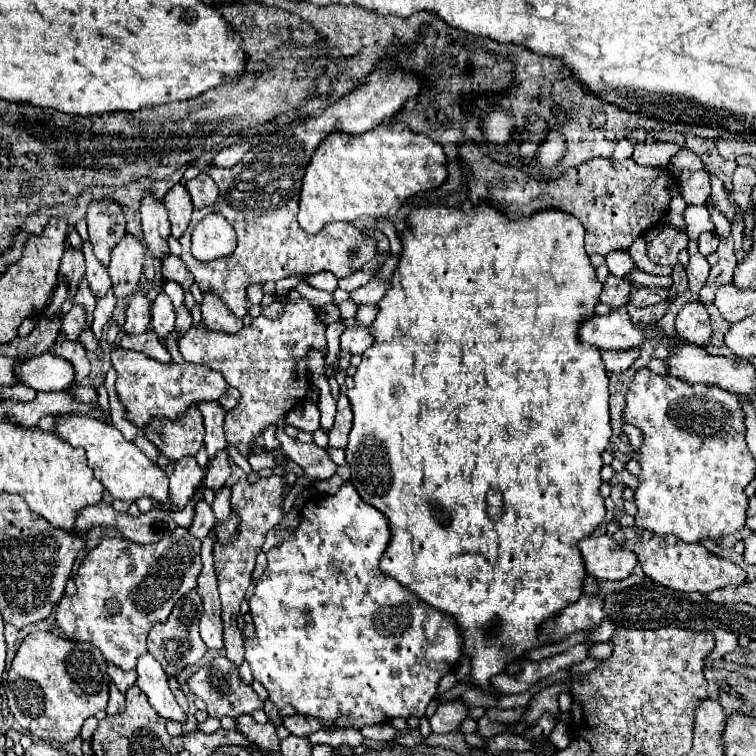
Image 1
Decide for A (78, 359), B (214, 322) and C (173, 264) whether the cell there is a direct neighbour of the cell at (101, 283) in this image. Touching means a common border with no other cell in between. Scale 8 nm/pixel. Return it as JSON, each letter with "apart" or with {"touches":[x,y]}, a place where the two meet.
{"A":"apart","B":"apart","C":"apart"}

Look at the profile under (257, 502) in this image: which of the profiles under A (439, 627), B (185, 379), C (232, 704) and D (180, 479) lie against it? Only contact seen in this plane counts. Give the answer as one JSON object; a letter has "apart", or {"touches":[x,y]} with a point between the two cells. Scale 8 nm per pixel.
{"A":{"touches":[244,649]},"B":"apart","C":{"touches":[229,660]},"D":"apart"}

